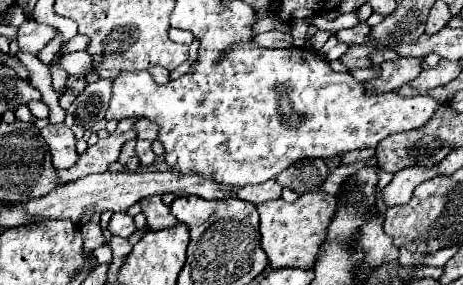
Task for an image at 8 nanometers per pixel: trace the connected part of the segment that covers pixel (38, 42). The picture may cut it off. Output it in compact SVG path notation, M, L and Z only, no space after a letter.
M27 19L21 27L19 27L19 33L17 33L17 43L19 43L19 49L21 51L27 51L27 53L33 53L37 56L39 51L57 35L57 29L55 27L49 27L49 25L43 25L43 23L37 23L33 19Z

